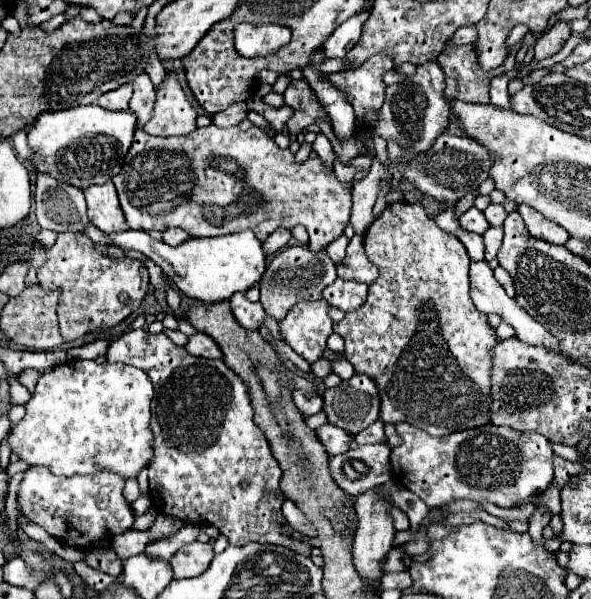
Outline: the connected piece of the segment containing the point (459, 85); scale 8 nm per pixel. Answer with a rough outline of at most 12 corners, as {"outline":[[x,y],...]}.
{"outline":[[445,45],[437,63],[445,97],[489,103],[491,79],[515,67],[483,71],[471,45]]}

